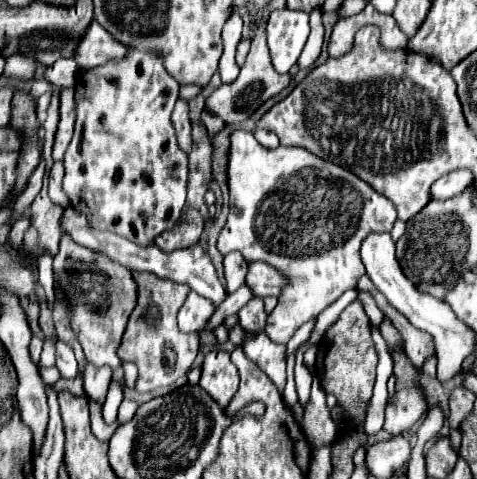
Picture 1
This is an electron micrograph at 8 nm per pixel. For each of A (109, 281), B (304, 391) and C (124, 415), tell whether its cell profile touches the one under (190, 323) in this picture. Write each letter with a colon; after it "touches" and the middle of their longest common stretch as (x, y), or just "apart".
A: apart
B: apart
C: apart

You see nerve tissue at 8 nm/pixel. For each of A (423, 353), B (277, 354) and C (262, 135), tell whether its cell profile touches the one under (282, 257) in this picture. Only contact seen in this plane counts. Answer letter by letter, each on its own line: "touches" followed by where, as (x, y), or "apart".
A: touches (357, 280)
B: touches (272, 340)
C: touches (262, 145)

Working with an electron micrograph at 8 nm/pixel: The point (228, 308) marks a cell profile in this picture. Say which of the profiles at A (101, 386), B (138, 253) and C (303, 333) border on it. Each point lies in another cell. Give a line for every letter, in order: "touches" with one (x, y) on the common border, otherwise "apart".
A: apart
B: touches (222, 302)
C: apart

